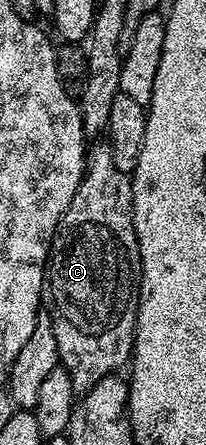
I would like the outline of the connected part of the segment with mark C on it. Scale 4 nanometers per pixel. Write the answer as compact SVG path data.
M97 141L93 146L96 147L93 150L91 147L74 200L70 200L70 208L62 216L52 238L42 295L43 305L50 312L54 340L58 340L60 365L70 372L70 380L80 396L94 388L98 380L115 375L119 371L116 369L131 359L140 303L140 249L132 219L132 180L114 164L112 148L107 141Z

